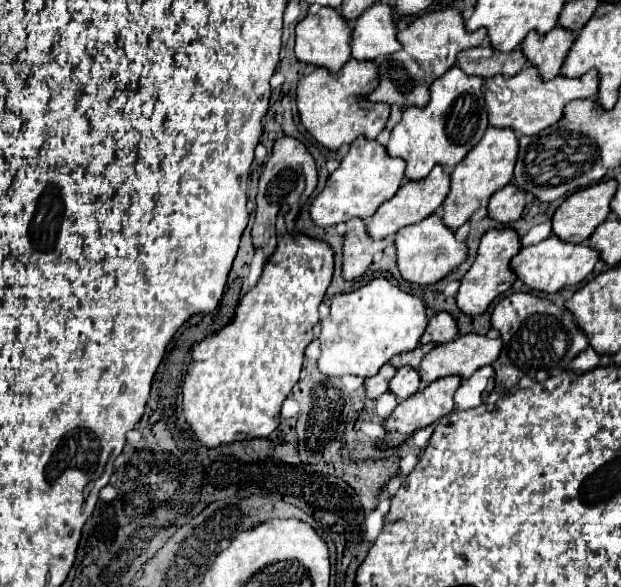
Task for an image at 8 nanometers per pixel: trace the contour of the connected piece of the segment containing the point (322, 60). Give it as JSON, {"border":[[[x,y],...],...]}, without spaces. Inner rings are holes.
{"border":[[[321,8],[317,14],[307,14],[297,24],[297,38],[295,38],[295,54],[301,62],[325,66],[331,72],[341,70],[345,62],[349,60],[349,38],[353,30],[347,20],[335,10],[335,8]]]}

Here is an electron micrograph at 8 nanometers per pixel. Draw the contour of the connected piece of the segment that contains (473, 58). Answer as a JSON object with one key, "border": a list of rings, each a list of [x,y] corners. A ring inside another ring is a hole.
{"border":[[[483,44],[477,48],[463,50],[457,56],[457,64],[461,66],[461,70],[465,70],[465,74],[471,76],[481,76],[481,78],[491,78],[495,74],[515,76],[519,70],[525,68],[527,58],[519,48],[509,54],[497,54],[497,50],[493,50],[489,44],[487,46]]]}

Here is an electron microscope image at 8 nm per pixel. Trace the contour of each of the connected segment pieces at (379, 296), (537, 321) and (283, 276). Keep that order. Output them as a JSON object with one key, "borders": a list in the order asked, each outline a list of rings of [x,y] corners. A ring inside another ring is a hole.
{"borders":[[[[375,278],[353,292],[335,296],[331,300],[331,312],[321,326],[319,370],[327,376],[355,374],[369,378],[391,356],[419,346],[427,326],[427,304],[423,298],[403,292],[387,278]]],[[[515,292],[501,298],[493,310],[491,326],[501,332],[503,340],[503,350],[491,364],[495,368],[497,384],[503,388],[511,388],[525,378],[535,378],[539,370],[553,372],[565,368],[579,352],[589,348],[589,340],[577,326],[573,314],[535,292]]],[[[277,218],[277,250],[267,258],[267,264],[263,268],[263,274],[259,278],[259,282],[249,288],[245,292],[245,296],[241,298],[237,310],[235,310],[235,316],[233,320],[223,326],[215,336],[207,336],[203,338],[199,344],[193,346],[191,350],[191,362],[187,366],[187,374],[185,374],[185,380],[183,380],[183,414],[185,414],[185,420],[191,424],[195,436],[201,440],[203,446],[219,446],[219,444],[225,444],[225,442],[233,442],[233,440],[243,440],[243,438],[253,438],[253,436],[263,436],[261,432],[273,432],[277,426],[279,426],[279,420],[281,420],[281,404],[283,400],[287,398],[287,394],[291,392],[291,388],[295,386],[295,382],[299,380],[299,374],[301,374],[301,364],[303,364],[303,354],[305,354],[305,346],[313,340],[313,326],[319,322],[319,304],[325,296],[325,290],[327,286],[331,284],[331,278],[333,278],[333,268],[335,266],[335,260],[333,260],[333,250],[327,242],[323,240],[317,240],[317,238],[309,238],[297,230],[289,232],[285,228],[285,220],[283,218]]]]}

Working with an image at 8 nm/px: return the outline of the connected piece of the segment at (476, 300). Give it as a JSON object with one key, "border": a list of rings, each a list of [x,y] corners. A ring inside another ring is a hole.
{"border":[[[491,228],[483,234],[481,244],[479,244],[479,254],[473,262],[473,266],[469,268],[469,272],[461,278],[461,288],[457,292],[457,306],[469,314],[469,316],[477,316],[483,314],[487,310],[487,306],[503,292],[507,292],[513,282],[517,280],[517,276],[513,274],[511,268],[511,258],[521,250],[521,236],[517,234],[515,228]]]}

